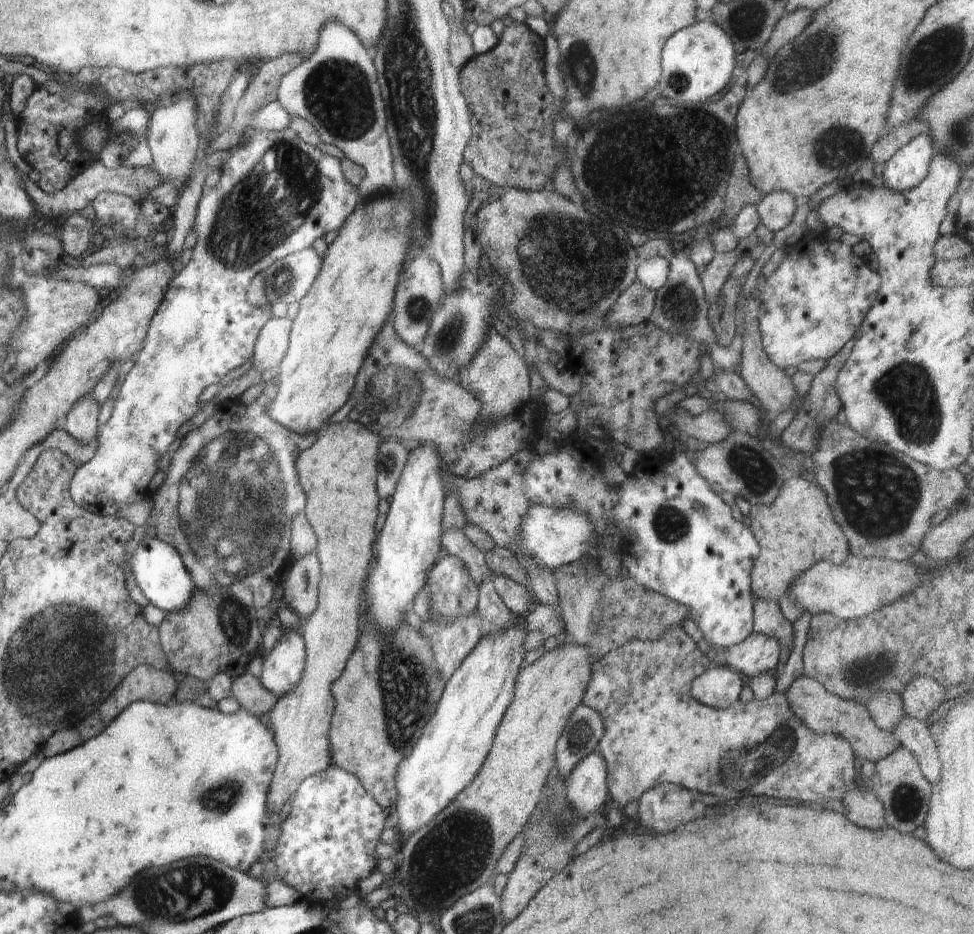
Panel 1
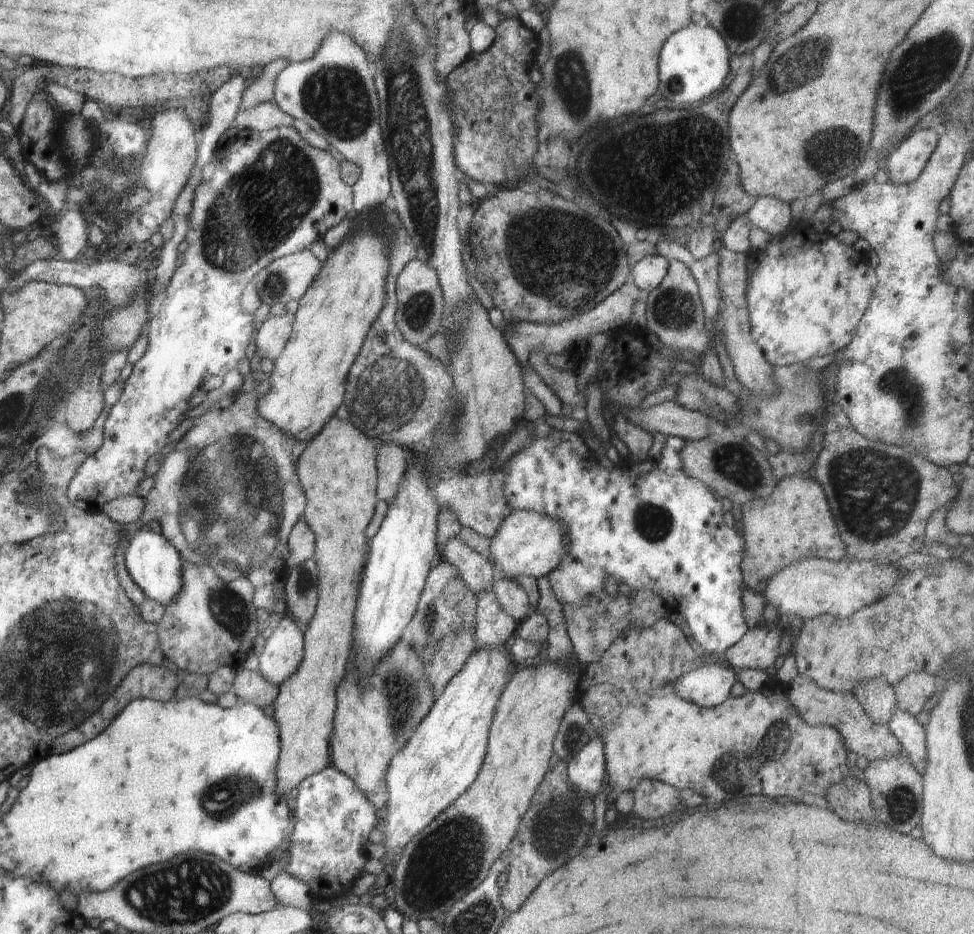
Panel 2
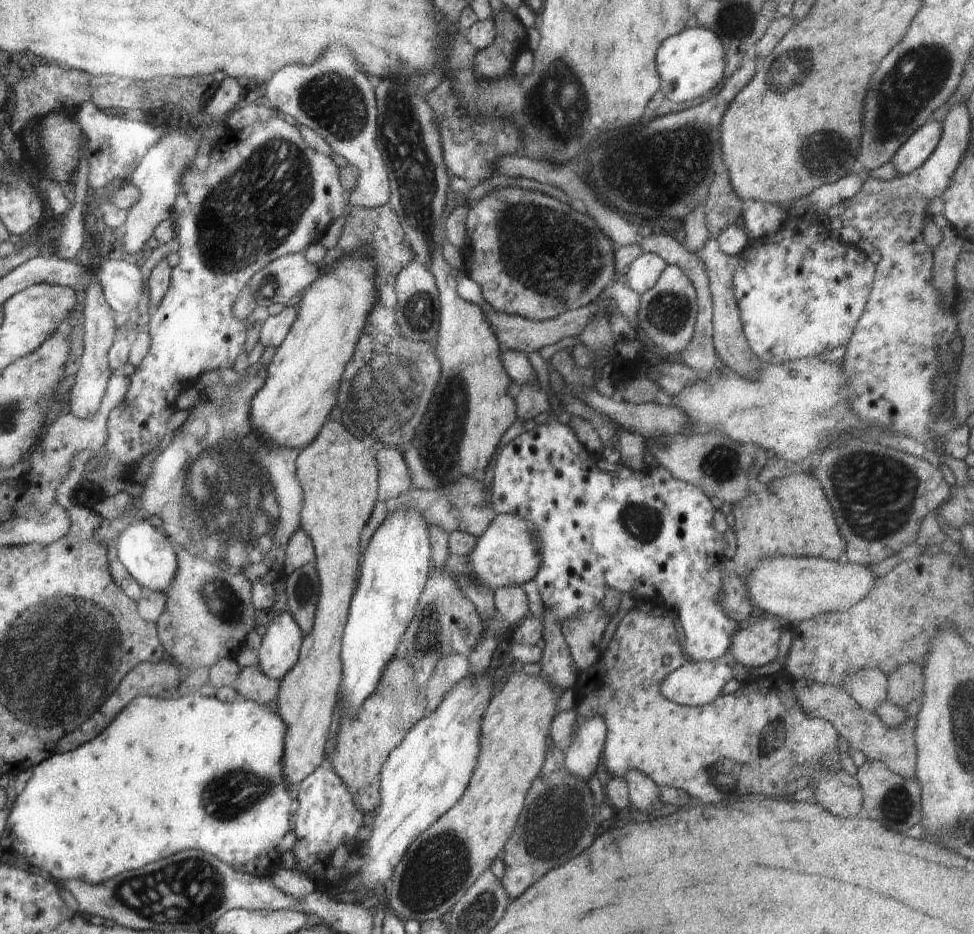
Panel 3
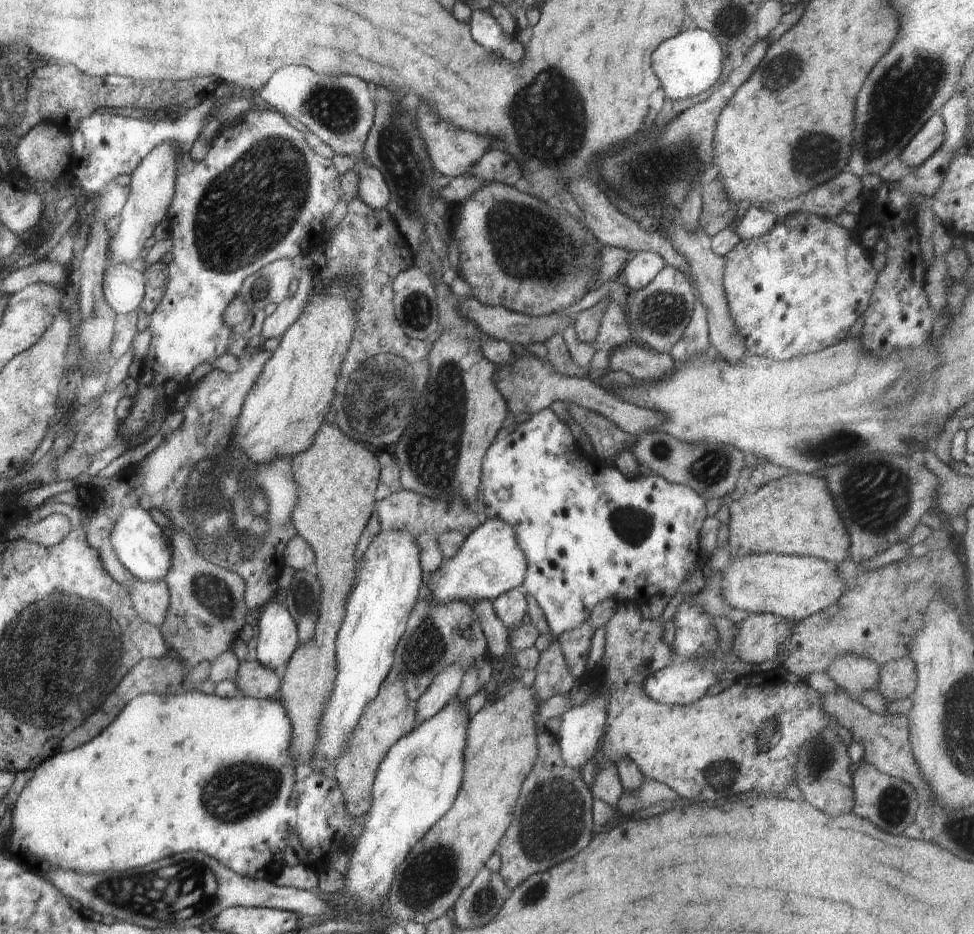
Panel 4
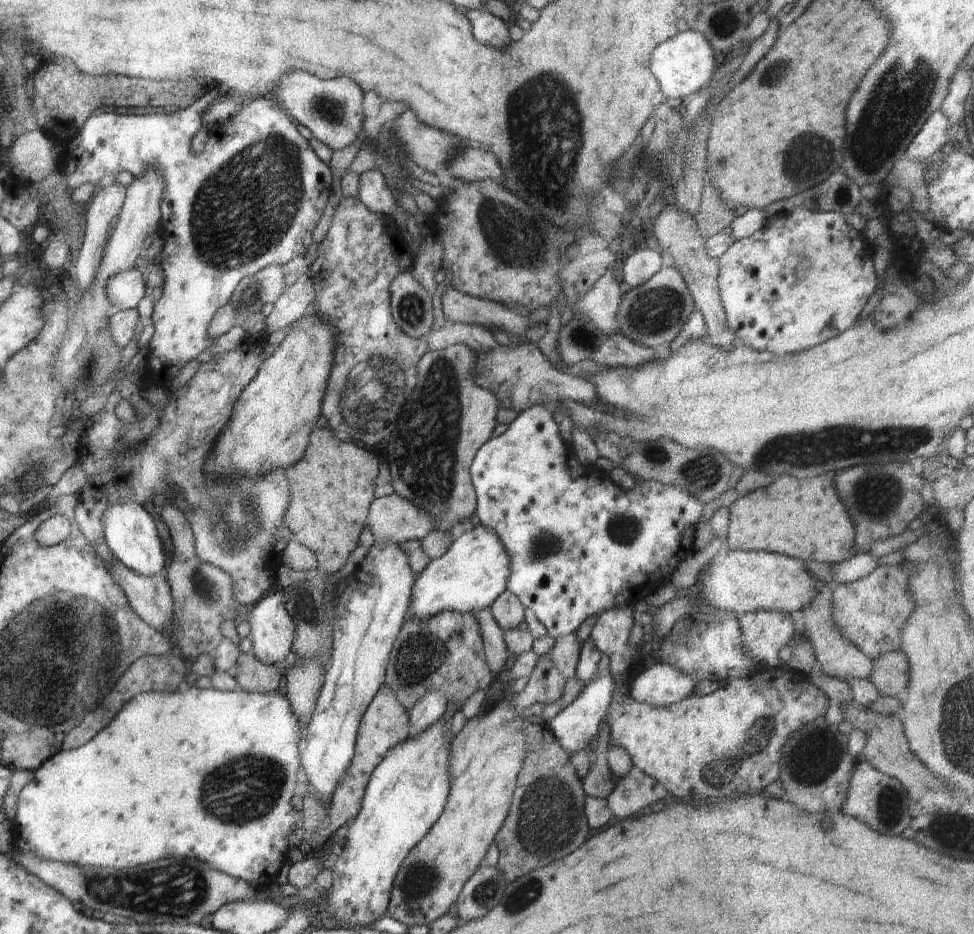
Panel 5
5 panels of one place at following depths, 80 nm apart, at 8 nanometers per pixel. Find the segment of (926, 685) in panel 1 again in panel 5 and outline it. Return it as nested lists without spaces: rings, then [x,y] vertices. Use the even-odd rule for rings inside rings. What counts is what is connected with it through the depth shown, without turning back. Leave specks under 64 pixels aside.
[[[900,649],[872,660],[870,682],[881,696],[902,697],[909,685],[909,660]]]

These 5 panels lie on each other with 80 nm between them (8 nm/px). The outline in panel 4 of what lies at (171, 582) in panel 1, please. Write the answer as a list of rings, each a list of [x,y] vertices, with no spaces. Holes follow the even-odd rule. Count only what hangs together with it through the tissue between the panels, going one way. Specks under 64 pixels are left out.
[[[118,509],[110,538],[118,560],[131,572],[132,576],[147,583],[166,582],[173,566],[173,551],[164,528],[156,524],[148,512],[140,509]]]

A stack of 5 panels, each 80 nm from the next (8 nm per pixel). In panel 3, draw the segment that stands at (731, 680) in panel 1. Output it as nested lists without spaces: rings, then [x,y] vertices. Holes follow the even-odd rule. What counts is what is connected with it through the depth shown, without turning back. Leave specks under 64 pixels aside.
[[[689,660],[666,674],[658,686],[658,694],[678,704],[704,706],[721,696],[722,688],[733,678],[734,666],[729,666],[724,660]]]

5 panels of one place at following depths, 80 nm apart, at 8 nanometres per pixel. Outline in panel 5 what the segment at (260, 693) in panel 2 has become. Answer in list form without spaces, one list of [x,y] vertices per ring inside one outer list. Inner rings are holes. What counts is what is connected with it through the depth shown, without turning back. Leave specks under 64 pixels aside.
[[[239,654],[232,670],[240,689],[250,693],[269,693],[282,690],[285,666],[261,663],[254,654]]]

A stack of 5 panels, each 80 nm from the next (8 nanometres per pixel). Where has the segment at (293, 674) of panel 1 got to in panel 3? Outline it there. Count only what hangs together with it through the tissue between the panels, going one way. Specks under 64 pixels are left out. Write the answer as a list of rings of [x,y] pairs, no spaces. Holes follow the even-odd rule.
[[[274,610],[271,624],[262,638],[260,650],[255,651],[264,674],[281,681],[298,660],[302,632],[289,612]]]

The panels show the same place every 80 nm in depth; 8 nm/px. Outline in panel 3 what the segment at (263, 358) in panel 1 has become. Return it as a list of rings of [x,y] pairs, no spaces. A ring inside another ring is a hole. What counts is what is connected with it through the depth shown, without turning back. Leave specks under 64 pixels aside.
[[[299,304],[284,305],[282,312],[278,312],[276,315],[270,315],[262,326],[260,332],[259,342],[265,348],[268,346],[274,346],[278,348],[282,343],[282,340],[286,338],[288,330],[293,326],[298,314]]]

